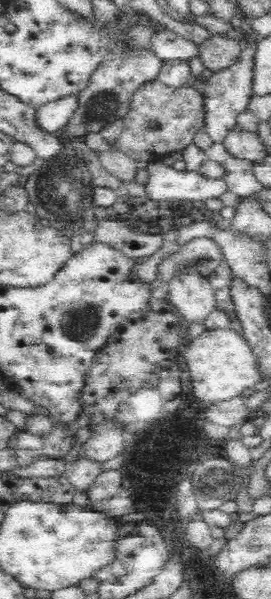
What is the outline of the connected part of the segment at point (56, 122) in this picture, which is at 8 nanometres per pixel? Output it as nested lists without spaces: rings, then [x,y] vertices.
[[[71,94],[63,98],[42,104],[37,109],[37,122],[41,129],[49,133],[55,133],[68,124],[75,116],[79,106],[78,94]]]

